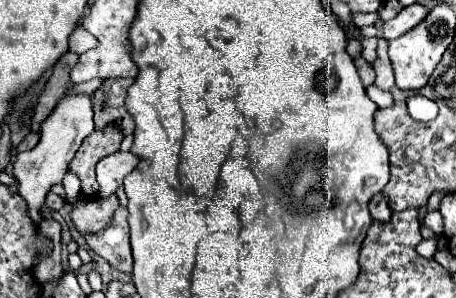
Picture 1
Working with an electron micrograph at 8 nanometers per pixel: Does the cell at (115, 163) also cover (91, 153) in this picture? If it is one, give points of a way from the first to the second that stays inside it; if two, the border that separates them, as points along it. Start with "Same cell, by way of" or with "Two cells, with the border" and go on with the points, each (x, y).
Two cells, with the border (98, 196), (98, 183), (96, 180), (97, 163), (100, 160), (103, 160), (107, 155), (110, 155), (115, 151), (120, 151), (121, 149)

